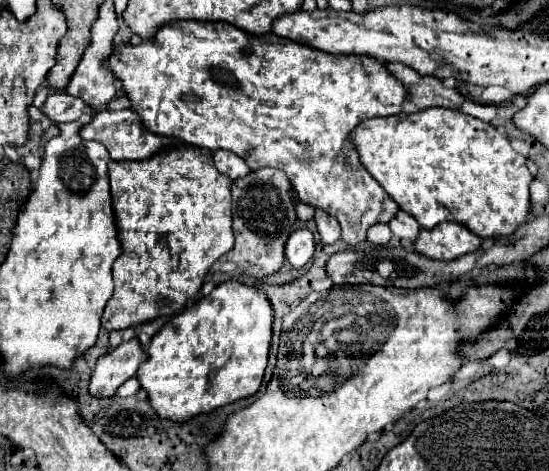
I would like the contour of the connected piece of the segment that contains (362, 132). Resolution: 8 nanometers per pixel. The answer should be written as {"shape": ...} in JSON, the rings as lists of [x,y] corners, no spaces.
{"shape":[[[431,107],[419,113],[367,119],[351,133],[351,139],[365,169],[393,197],[399,209],[413,215],[425,229],[431,229],[443,221],[455,221],[483,239],[501,239],[515,233],[515,229],[529,219],[529,185],[533,175],[527,169],[527,157],[517,153],[511,147],[509,137],[499,133],[491,123],[461,111]]]}

